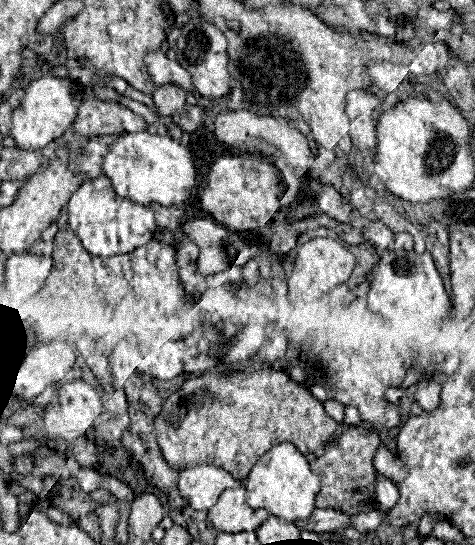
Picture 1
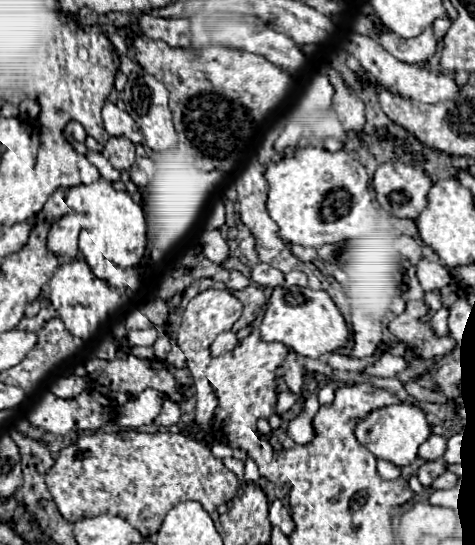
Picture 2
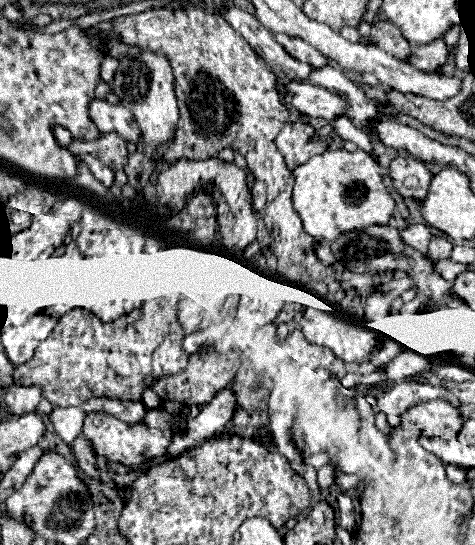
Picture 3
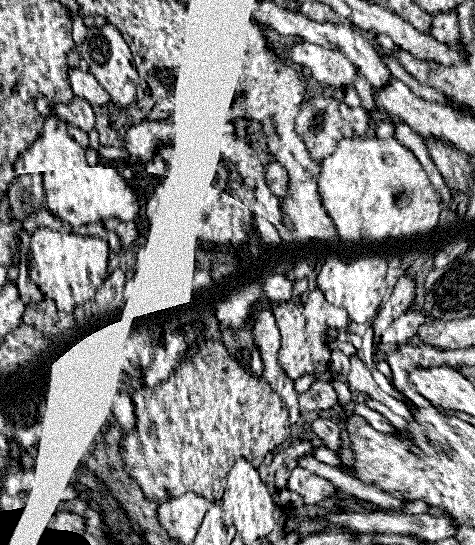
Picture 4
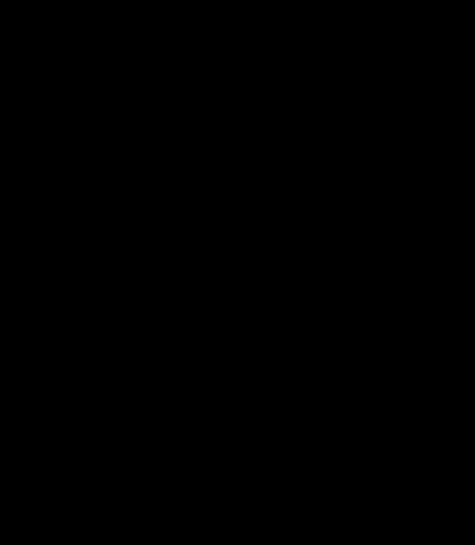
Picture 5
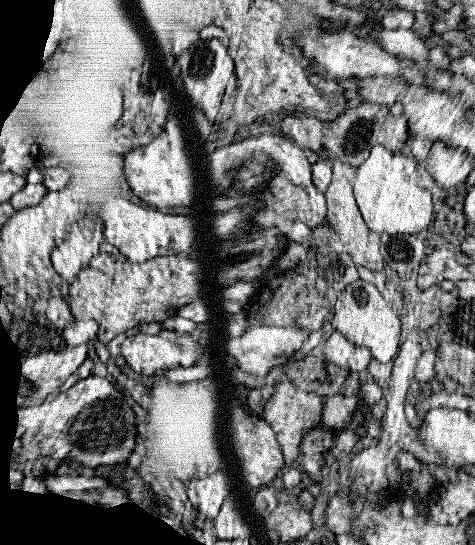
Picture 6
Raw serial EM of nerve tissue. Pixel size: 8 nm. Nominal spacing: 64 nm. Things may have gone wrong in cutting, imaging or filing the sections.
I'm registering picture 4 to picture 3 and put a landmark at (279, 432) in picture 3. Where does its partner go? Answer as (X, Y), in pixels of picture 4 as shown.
(262, 356)

